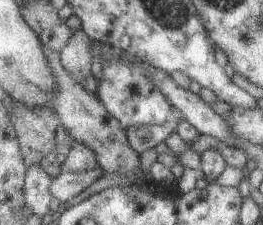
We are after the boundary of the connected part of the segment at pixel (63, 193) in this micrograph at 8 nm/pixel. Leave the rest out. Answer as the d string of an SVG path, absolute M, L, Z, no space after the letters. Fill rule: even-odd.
M99 165L81 172L63 171L55 177L51 185L52 195L61 203L67 202L76 194L82 193L85 188L98 180L97 178L103 176L103 173Z

